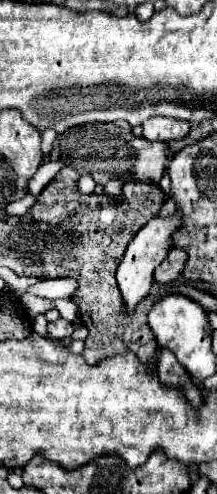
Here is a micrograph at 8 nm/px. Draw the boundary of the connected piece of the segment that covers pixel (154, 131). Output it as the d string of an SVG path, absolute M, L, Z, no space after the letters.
M152 116L142 124L144 132L142 136L146 140L160 140L160 142L170 142L170 140L180 140L186 138L190 124L184 120L176 118L164 118L164 116Z

